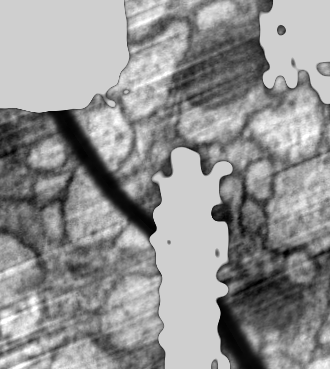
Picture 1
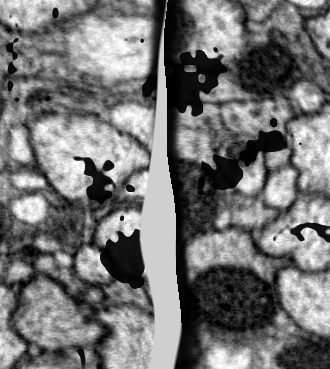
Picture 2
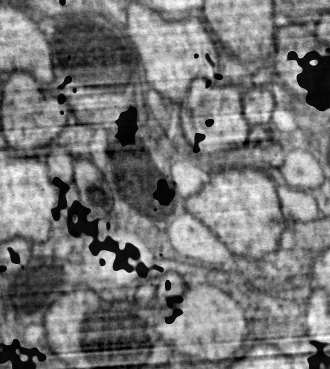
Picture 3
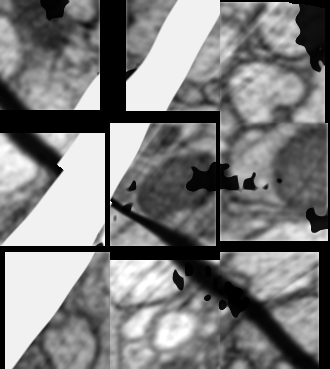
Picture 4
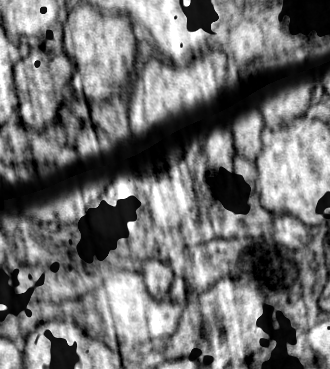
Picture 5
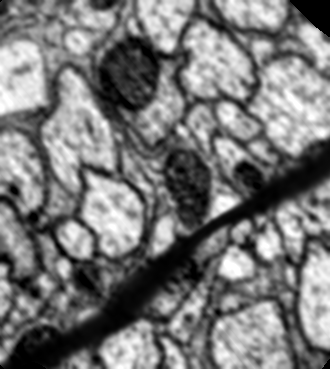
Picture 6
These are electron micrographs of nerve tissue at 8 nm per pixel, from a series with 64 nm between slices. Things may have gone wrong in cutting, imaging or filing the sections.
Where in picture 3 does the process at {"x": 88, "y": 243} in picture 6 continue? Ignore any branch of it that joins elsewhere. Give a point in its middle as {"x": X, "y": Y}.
{"x": 257, "y": 103}

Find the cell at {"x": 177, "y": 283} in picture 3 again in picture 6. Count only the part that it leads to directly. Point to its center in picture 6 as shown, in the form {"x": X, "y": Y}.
{"x": 243, "y": 231}

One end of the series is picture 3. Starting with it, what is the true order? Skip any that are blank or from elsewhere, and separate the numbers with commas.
3, 4, 1, 2, 5, 6

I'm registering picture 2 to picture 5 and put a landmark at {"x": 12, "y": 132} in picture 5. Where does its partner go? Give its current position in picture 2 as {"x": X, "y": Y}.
{"x": 13, "y": 275}

